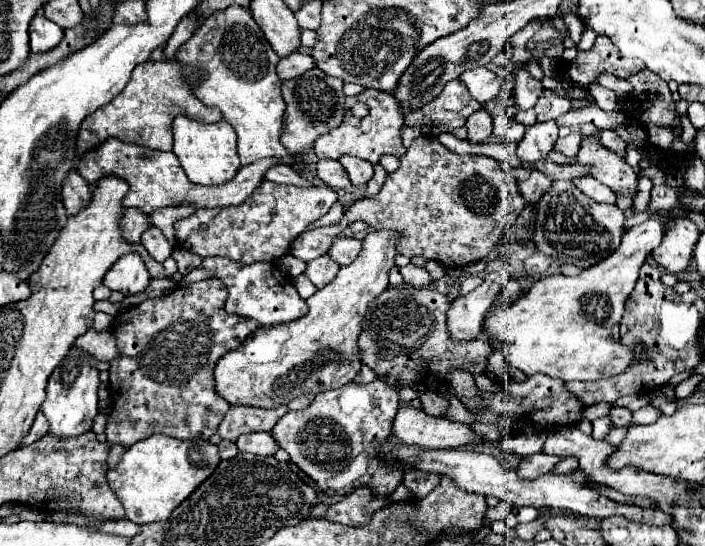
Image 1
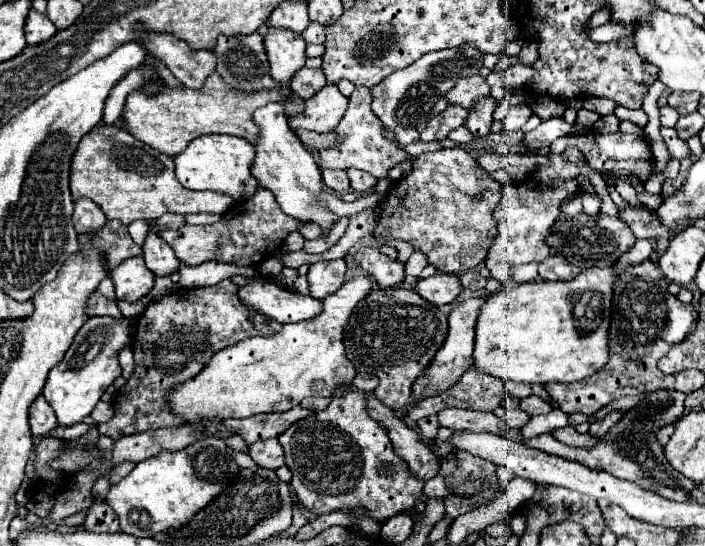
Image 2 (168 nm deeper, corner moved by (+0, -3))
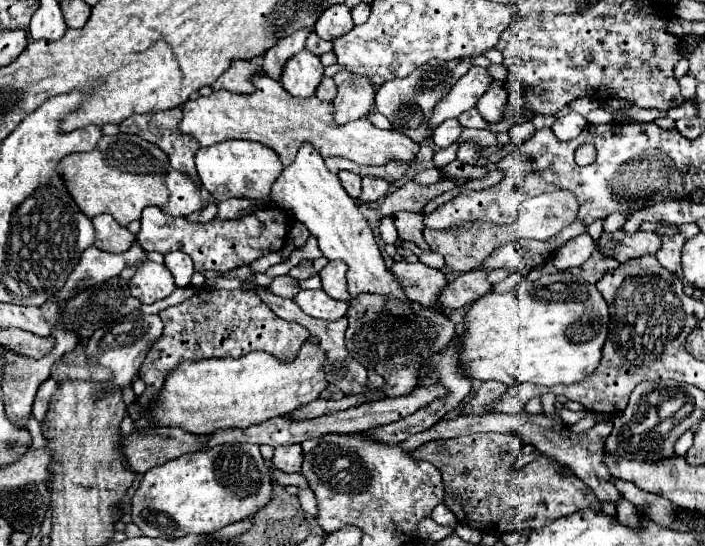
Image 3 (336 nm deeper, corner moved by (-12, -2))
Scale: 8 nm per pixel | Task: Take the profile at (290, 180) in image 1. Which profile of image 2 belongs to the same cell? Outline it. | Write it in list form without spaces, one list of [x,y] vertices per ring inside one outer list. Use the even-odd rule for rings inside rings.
[[[204,134],[194,138],[190,146],[174,156],[176,162],[176,178],[184,188],[190,190],[214,190],[232,196],[234,200],[250,198],[258,188],[258,180],[250,174],[250,164],[254,158],[254,148],[248,140],[238,136],[218,136],[218,134]]]

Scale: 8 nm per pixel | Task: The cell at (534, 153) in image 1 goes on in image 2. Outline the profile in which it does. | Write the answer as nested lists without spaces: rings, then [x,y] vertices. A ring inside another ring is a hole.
[[[552,118],[542,122],[536,130],[526,132],[524,134],[524,144],[532,144],[532,142],[546,142],[552,144],[556,138],[566,136],[570,132],[570,124],[564,122],[564,118]]]

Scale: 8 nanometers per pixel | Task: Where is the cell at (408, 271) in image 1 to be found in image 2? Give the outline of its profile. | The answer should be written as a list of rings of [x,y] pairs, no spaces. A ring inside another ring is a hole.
[[[436,272],[430,278],[420,278],[416,282],[416,292],[422,298],[426,298],[428,302],[432,302],[436,306],[442,306],[442,304],[454,302],[456,296],[462,292],[462,286],[460,286],[458,276]]]

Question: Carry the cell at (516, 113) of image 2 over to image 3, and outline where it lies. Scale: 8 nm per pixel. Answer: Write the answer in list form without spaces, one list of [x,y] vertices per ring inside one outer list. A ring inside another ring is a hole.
[[[524,121],[524,123],[518,123],[518,125],[514,125],[509,129],[509,137],[512,143],[516,143],[518,147],[520,145],[524,145],[526,141],[528,141],[528,137],[532,137],[532,133],[534,133],[536,129],[534,129],[534,125],[532,125],[532,121]]]

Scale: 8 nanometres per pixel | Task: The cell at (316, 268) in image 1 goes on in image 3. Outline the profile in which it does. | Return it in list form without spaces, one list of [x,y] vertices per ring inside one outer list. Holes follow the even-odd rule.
[[[328,261],[328,265],[318,273],[322,279],[322,289],[332,299],[340,299],[340,301],[350,299],[348,285],[346,285],[346,271],[348,265],[344,261]]]

